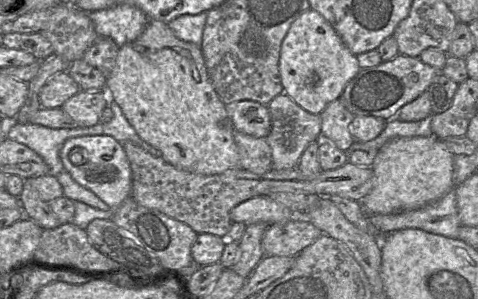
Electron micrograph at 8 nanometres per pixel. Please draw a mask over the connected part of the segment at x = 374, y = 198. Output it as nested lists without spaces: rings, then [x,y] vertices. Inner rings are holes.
[[[399,137],[387,142],[375,155],[371,166],[373,186],[361,200],[368,215],[395,214],[420,209],[433,203],[454,189],[452,154],[441,139],[427,137]]]

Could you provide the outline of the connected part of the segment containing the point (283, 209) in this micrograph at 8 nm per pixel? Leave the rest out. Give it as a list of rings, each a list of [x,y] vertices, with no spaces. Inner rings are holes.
[[[267,196],[253,197],[233,207],[230,211],[232,223],[241,222],[246,225],[255,223],[281,224],[293,217],[295,216],[289,208]]]

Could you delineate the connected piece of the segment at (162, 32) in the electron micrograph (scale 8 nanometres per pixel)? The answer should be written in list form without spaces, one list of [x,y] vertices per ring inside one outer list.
[[[149,20],[142,34],[119,48],[116,64],[107,76],[108,97],[121,108],[124,116],[145,142],[161,152],[174,167],[199,175],[215,175],[239,168],[239,153],[230,122],[230,108],[215,92],[199,46],[177,38],[168,24]]]

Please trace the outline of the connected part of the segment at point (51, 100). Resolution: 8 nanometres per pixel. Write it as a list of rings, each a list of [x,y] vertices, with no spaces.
[[[67,71],[50,78],[42,87],[39,100],[42,108],[61,108],[63,104],[81,90]]]

